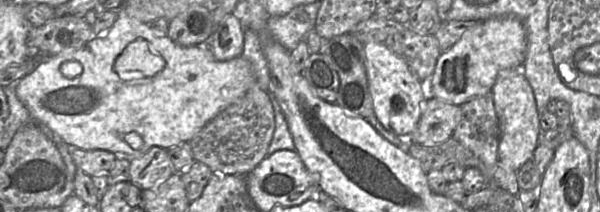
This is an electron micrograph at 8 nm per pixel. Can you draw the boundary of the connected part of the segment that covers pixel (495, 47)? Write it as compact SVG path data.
M504 16L482 20L440 54L426 91L432 97L461 106L491 92L501 70L522 69L526 50L526 32L518 18Z

